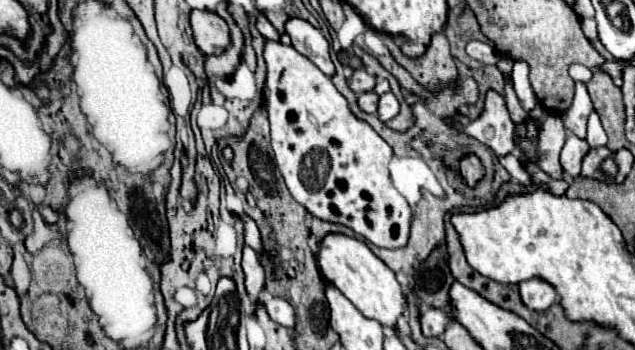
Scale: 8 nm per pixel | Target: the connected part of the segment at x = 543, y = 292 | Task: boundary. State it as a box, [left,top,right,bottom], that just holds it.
[517,279,557,311]

